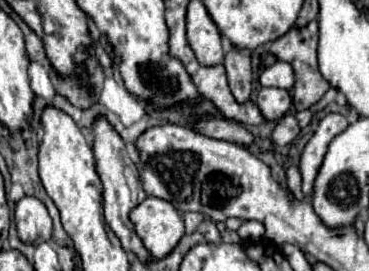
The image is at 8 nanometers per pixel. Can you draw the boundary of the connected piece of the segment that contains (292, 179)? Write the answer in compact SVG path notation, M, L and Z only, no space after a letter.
M289 167L289 169L287 169L287 185L289 185L289 189L293 191L293 195L295 195L299 201L307 199L305 195L301 193L301 175L299 175L299 169L297 169L297 167Z

